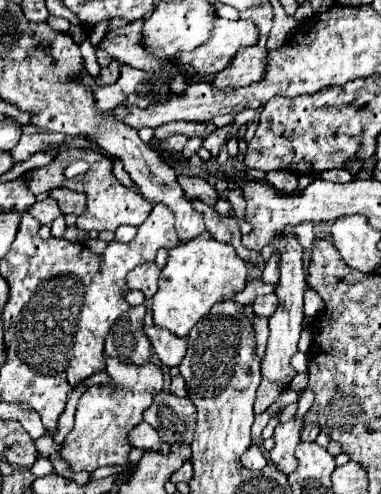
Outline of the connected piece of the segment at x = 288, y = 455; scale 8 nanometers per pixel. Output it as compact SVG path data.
M289 419L287 423L279 423L275 427L275 449L269 453L271 461L285 473L289 475L295 467L295 447L301 441L301 431L303 431L303 419Z

